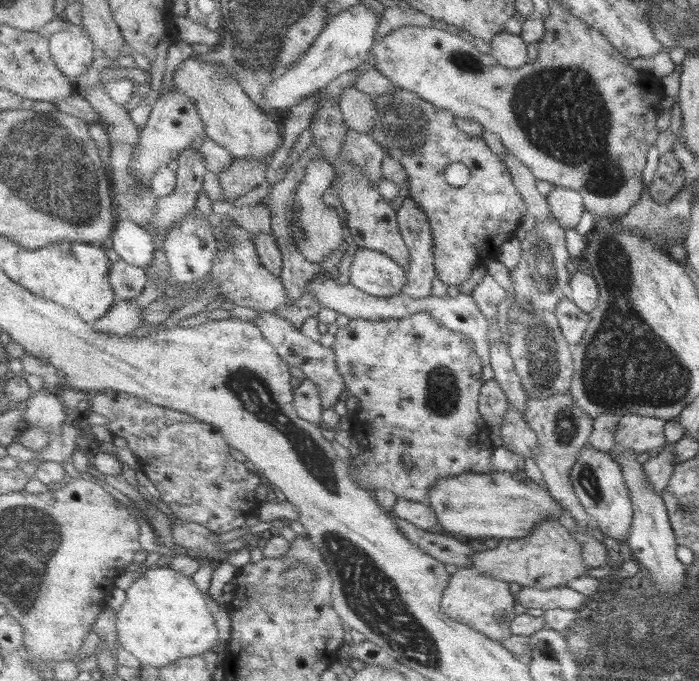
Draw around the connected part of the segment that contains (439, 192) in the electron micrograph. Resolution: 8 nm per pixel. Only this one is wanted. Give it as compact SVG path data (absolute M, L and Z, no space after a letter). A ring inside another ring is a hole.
M398 87L393 93L376 96L380 109L376 128L371 134L385 149L388 155L403 162L410 175L410 198L414 199L428 213L436 239L437 276L444 283L460 288L468 282L478 266L498 260L505 242L516 237L516 232L528 214L528 203L518 192L512 171L499 158L483 135L467 134L456 124L456 115L436 106L416 91ZM461 162L472 169L472 181L457 188L448 183L447 168L452 163Z

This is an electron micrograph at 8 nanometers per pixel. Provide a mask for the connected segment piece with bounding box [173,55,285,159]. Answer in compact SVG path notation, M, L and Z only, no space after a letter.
M198 55L188 57L175 70L173 78L175 88L190 96L199 109L209 136L229 148L236 159L275 156L277 150L284 146L281 117L266 113L252 100L240 81L234 77L225 77L215 63L207 63L199 59Z

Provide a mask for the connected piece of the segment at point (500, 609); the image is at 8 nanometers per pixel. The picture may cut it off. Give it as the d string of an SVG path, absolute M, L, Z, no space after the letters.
M460 569L451 580L443 598L443 609L460 622L468 623L490 638L503 643L513 635L516 602L507 579L499 579L478 569Z

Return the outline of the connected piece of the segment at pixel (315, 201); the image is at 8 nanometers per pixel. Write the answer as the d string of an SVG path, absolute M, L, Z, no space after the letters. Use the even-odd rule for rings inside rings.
M315 160L310 163L305 176L298 187L297 200L301 204L301 211L298 215L299 221L294 222L293 231L299 249L307 259L315 263L326 262L330 256L340 250L345 241L344 228L338 212L328 202L324 202L326 190L330 190L334 185L337 172L331 161Z

